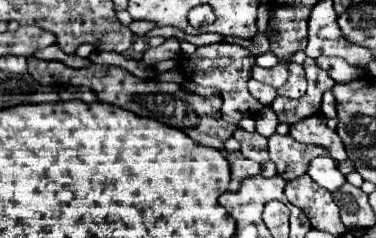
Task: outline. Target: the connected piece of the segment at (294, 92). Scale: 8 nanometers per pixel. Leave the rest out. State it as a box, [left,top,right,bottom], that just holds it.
[277,63,307,99]

